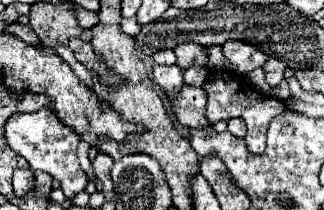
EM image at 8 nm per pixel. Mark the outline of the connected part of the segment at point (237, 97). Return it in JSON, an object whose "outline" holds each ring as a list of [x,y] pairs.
{"outline":[[[231,70],[213,72],[211,76],[207,76],[203,88],[205,88],[207,96],[209,96],[209,102],[207,102],[207,120],[211,124],[215,124],[219,120],[229,120],[233,116],[241,116],[247,122],[247,148],[251,152],[255,152],[255,154],[261,154],[265,150],[265,132],[267,132],[267,126],[269,126],[269,122],[275,116],[279,116],[279,114],[283,114],[287,110],[285,104],[281,100],[275,100],[275,98],[259,94],[245,80],[235,80]]]}

